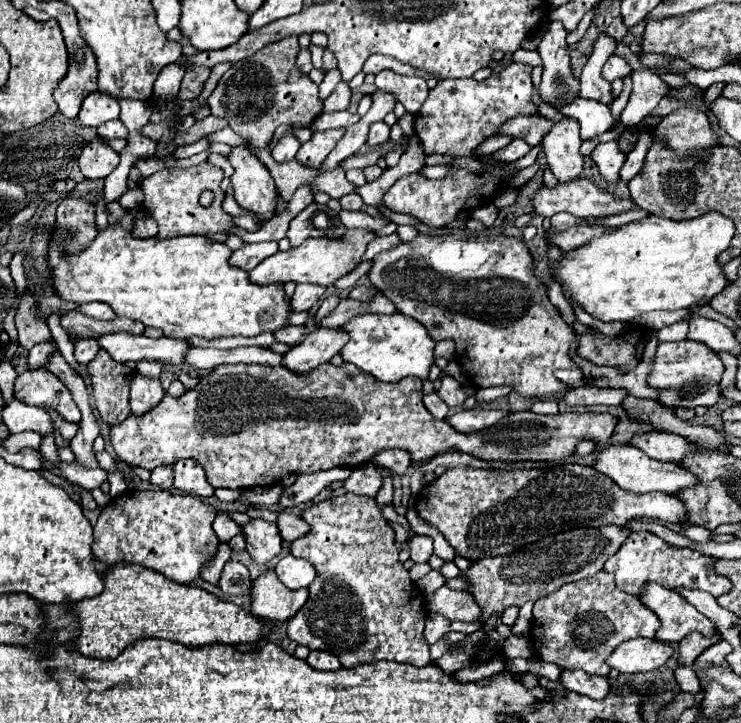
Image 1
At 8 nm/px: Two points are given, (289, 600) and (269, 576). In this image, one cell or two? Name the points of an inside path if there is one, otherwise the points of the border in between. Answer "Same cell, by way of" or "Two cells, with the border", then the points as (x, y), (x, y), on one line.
Same cell, by way of (272, 596)

